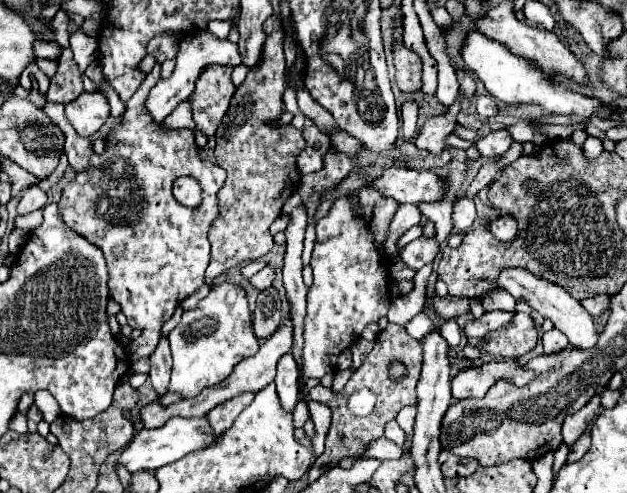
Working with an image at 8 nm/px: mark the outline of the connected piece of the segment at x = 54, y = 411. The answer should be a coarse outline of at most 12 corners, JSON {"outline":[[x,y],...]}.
{"outline":[[50,392],[34,394],[34,404],[46,422],[60,416],[60,406]]}

